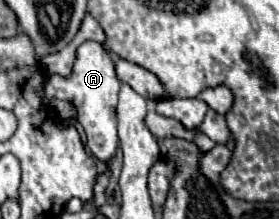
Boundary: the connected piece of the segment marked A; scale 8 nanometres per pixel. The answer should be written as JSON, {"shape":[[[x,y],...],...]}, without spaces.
{"shape":[[[84,41],[78,47],[74,69],[70,77],[58,77],[54,73],[46,75],[46,97],[52,99],[62,99],[70,101],[76,107],[76,117],[78,123],[82,125],[86,137],[88,137],[88,147],[90,153],[108,163],[116,151],[118,143],[118,131],[116,131],[116,103],[118,103],[118,91],[120,91],[120,81],[114,71],[114,63],[106,51],[104,45],[98,45],[98,41]]]}

